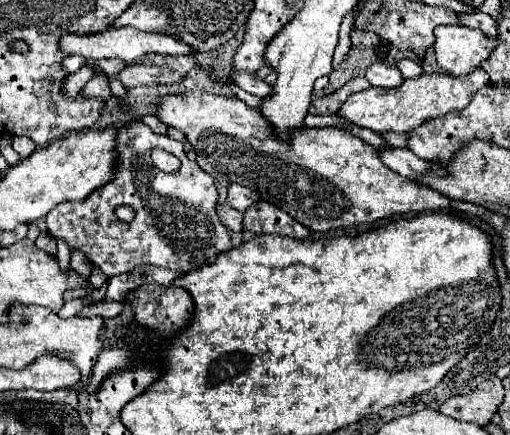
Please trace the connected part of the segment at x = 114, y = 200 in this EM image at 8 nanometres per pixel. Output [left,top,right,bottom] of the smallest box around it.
[45,121,233,277]

